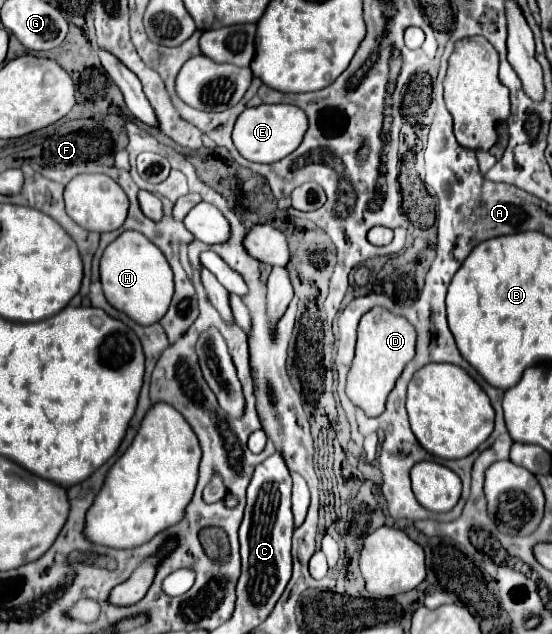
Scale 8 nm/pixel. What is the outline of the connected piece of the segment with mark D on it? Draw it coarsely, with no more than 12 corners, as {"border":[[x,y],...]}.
{"border":[[374,307],[358,325],[346,391],[368,417],[384,411],[416,355],[406,317]]}

